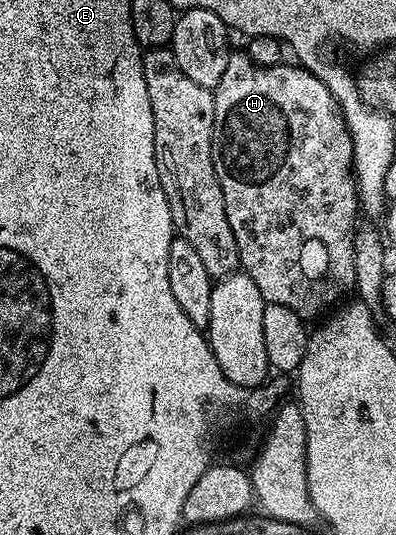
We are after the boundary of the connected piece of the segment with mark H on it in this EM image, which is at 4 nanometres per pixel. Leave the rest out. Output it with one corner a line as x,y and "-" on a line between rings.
230,53
227,68
223,68
223,76
219,84
211,90
214,98
211,156
219,188
223,192
223,204
227,208
227,224
231,224
231,232
235,232
235,244
241,261
240,269
251,280
255,280
255,288
259,288
266,303
283,305
291,312
297,313
301,319
310,320
317,317
320,319
326,311
336,307
342,301
340,298
348,290
352,291
356,287
353,231
359,225
359,219
357,219
359,201
357,183
353,176
353,141
348,130
345,129
345,114
341,111
335,96
327,88
327,84
323,84
323,80
316,78
310,70
306,70
300,64
292,65
260,66
250,60
248,53

